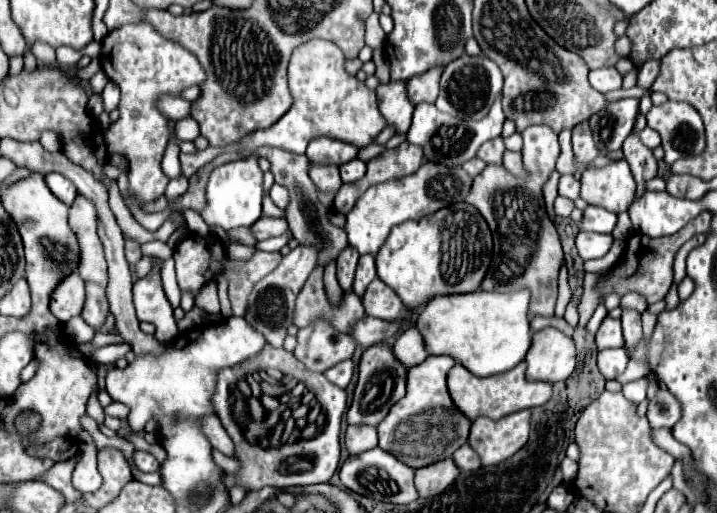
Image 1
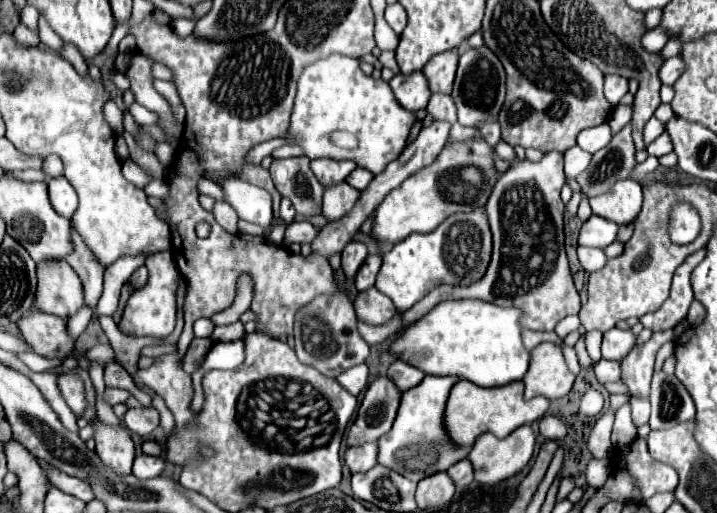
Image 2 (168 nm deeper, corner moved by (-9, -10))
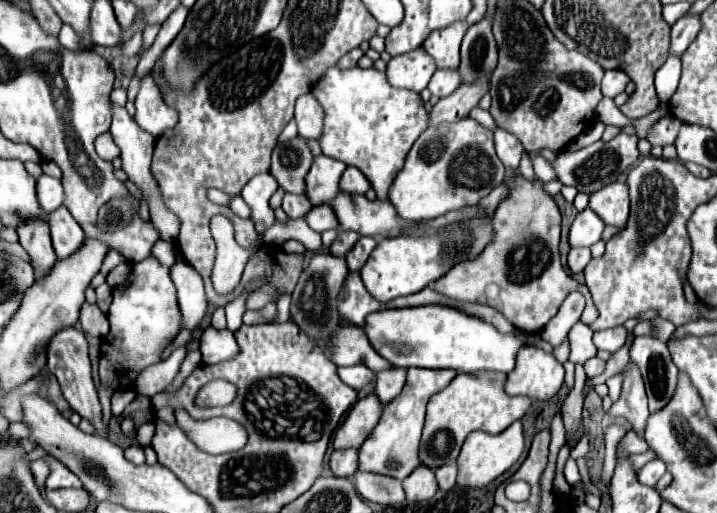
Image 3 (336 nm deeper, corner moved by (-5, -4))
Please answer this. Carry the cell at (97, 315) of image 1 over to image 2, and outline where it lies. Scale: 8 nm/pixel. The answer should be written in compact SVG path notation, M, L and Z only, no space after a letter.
M73 232L73 242L75 242L75 252L67 256L67 262L71 268L79 274L85 290L85 306L91 310L97 308L97 302L103 294L103 266L93 258L93 254L87 250L83 240Z

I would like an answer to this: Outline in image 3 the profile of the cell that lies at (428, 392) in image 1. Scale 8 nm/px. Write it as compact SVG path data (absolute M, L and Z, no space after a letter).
M409 368L403 392L383 408L379 424L369 434L367 442L363 442L363 446L359 448L359 472L385 474L399 480L407 478L419 466L417 452L419 452L419 440L425 422L425 404L435 392L443 390L455 376L457 376L455 370Z

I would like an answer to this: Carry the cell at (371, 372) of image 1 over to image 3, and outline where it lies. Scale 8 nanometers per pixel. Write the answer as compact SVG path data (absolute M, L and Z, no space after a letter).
M369 394L363 400L359 400L351 408L351 412L343 420L343 424L337 428L333 446L337 450L341 450L341 448L361 448L365 438L371 434L371 430L379 422L381 412L383 412L383 406L381 406L381 402L375 394Z

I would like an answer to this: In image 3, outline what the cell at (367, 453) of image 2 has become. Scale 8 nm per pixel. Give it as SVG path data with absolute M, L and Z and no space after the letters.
M333 450L329 458L329 470L333 476L353 476L357 472L357 450Z

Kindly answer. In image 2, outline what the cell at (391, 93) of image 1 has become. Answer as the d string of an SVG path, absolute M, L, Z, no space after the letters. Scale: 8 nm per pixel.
M415 72L409 76L397 74L397 76L393 76L389 86L391 86L397 102L409 112L425 110L429 98L431 98L431 92L429 92L423 72Z

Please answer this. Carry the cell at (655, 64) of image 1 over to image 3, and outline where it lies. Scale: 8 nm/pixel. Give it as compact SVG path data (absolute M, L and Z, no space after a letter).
M685 14L681 16L673 28L671 28L671 54L681 56L687 46L695 40L695 34L701 28L701 16L699 14Z

